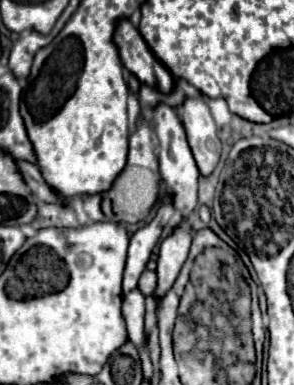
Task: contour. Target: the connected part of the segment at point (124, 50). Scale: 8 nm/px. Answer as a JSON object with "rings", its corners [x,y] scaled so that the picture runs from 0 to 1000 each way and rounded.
{"rings":[[[418,47],[391,68],[384,114],[405,130],[405,151],[418,171],[459,192],[486,218],[507,218],[554,244],[588,234],[588,197],[575,182],[527,151],[473,78],[446,62],[439,47]]]}

